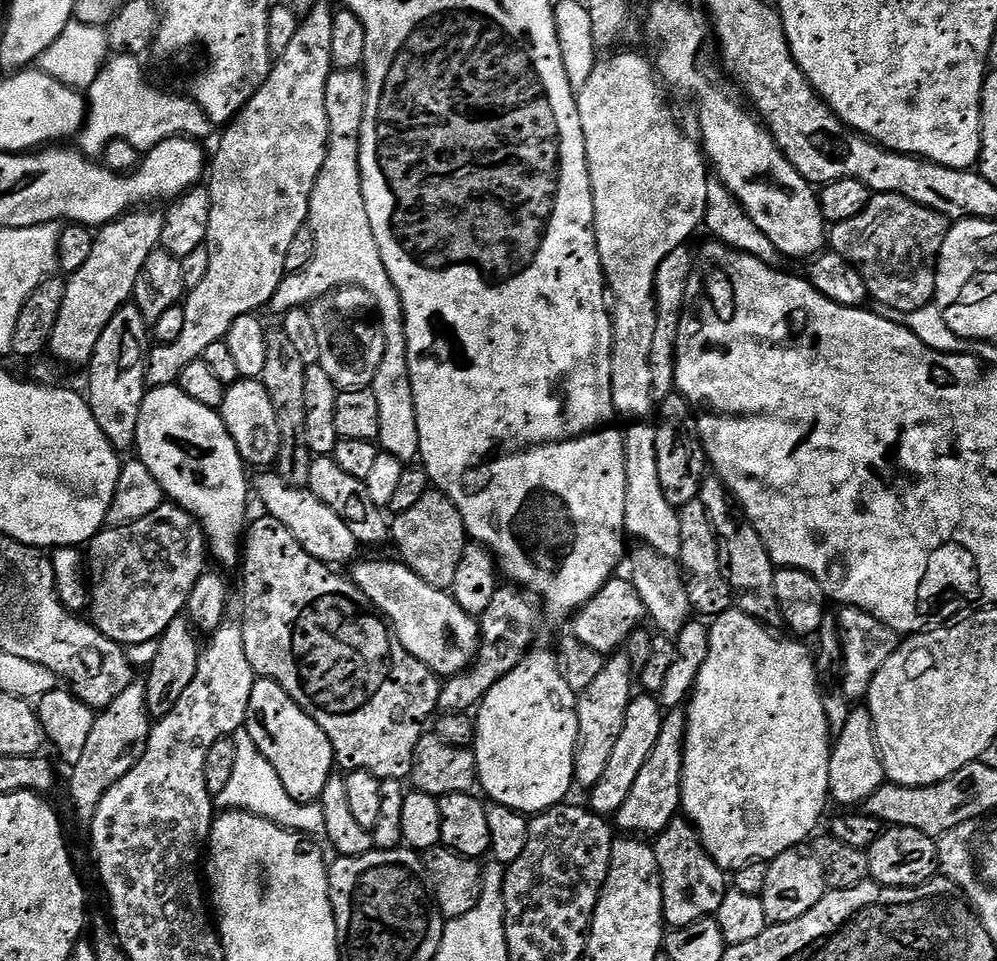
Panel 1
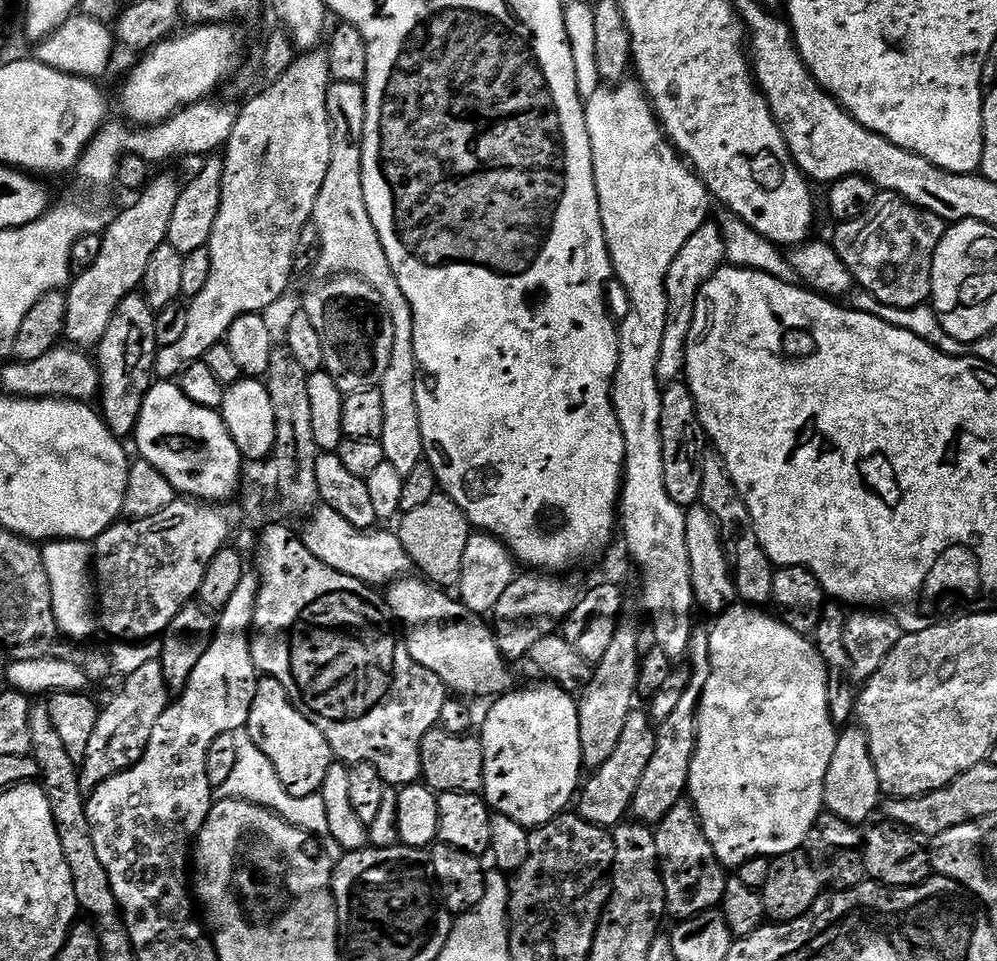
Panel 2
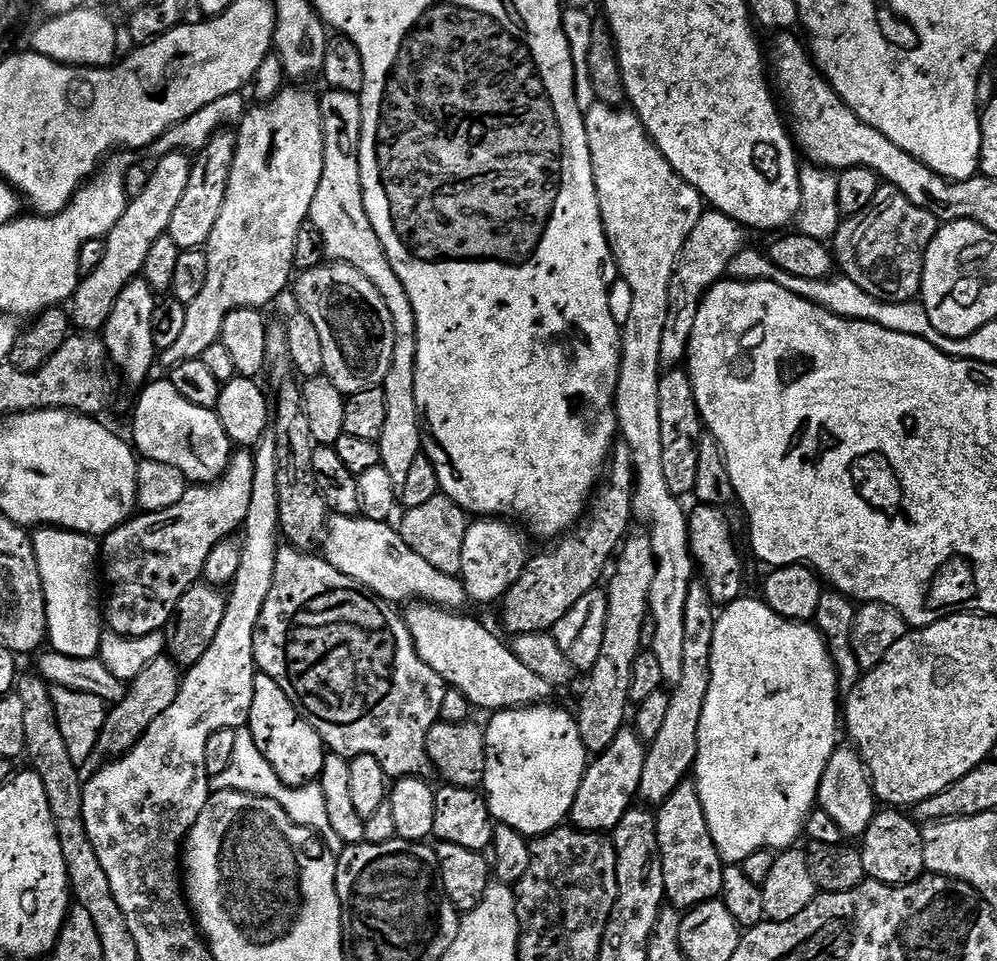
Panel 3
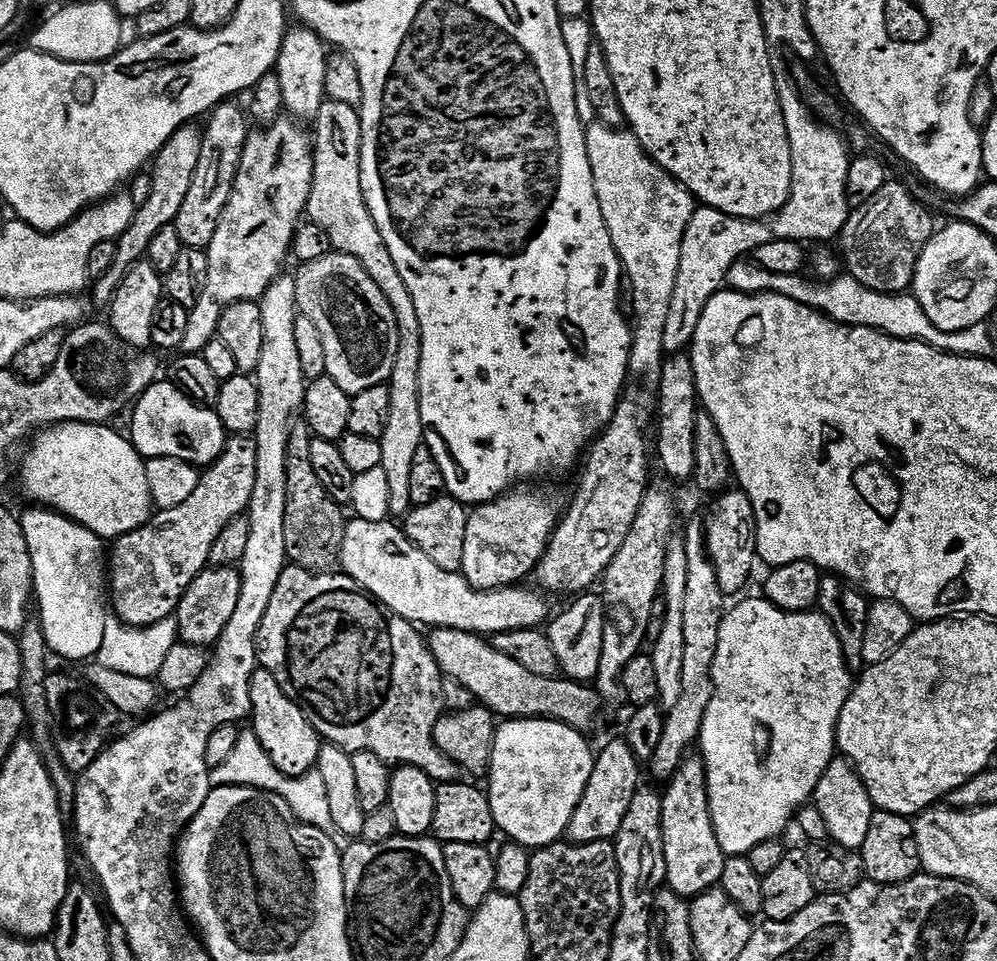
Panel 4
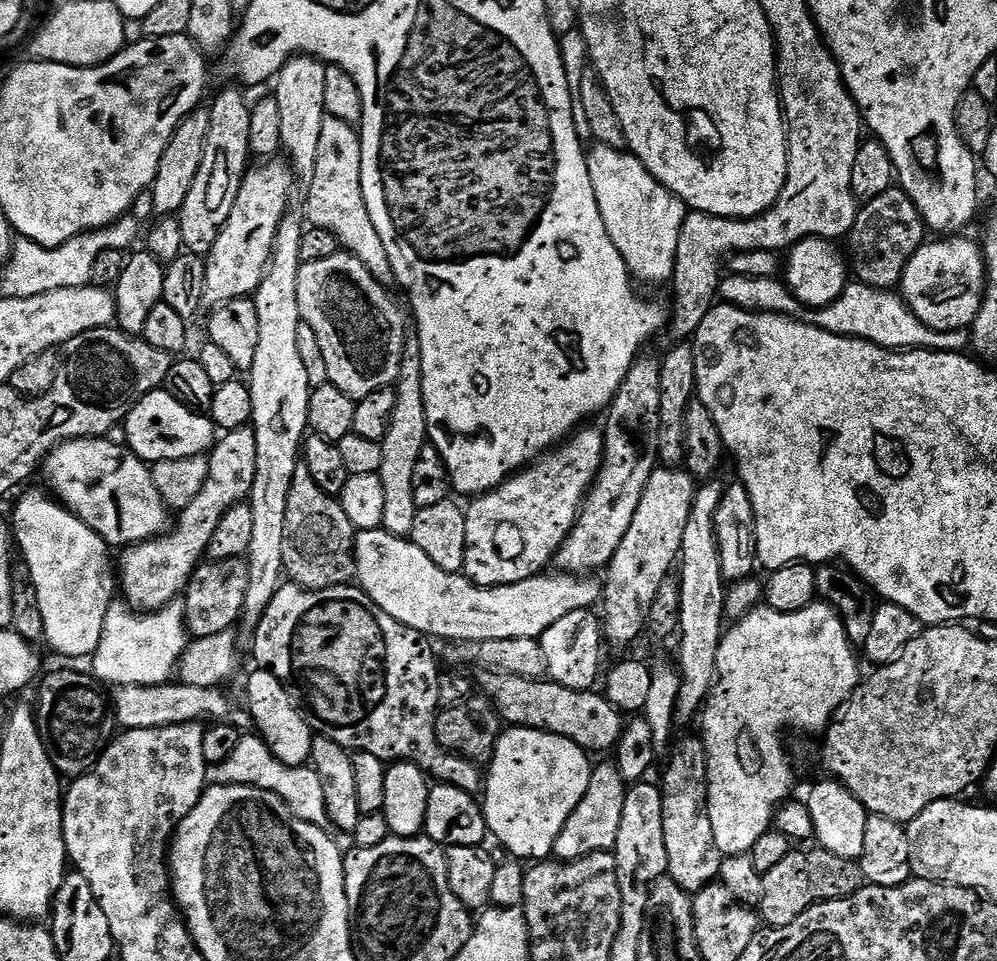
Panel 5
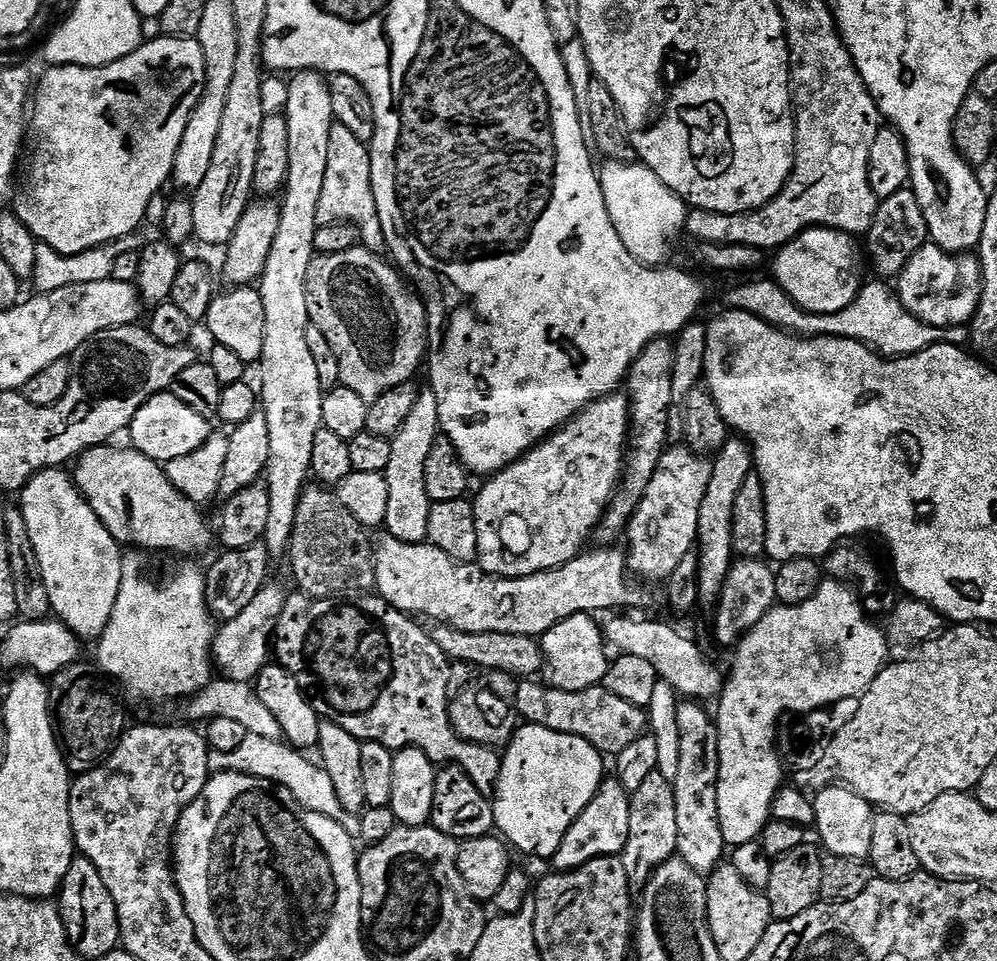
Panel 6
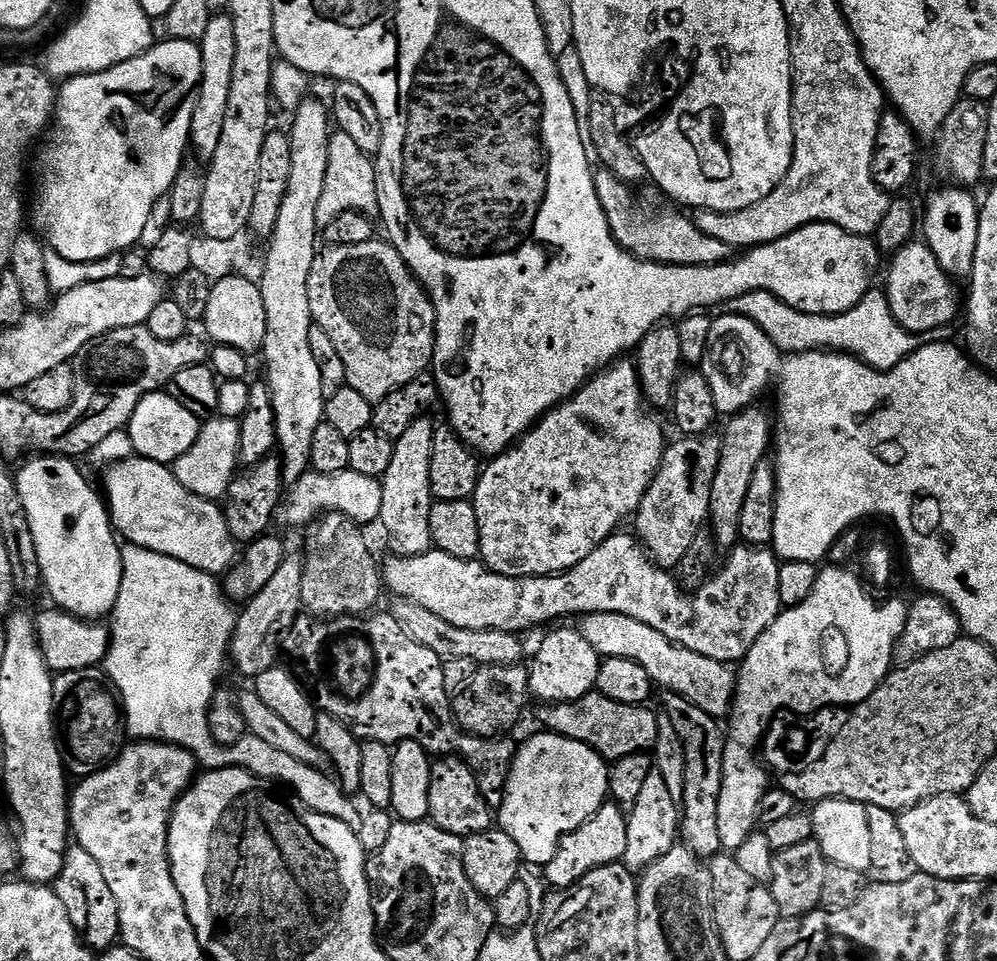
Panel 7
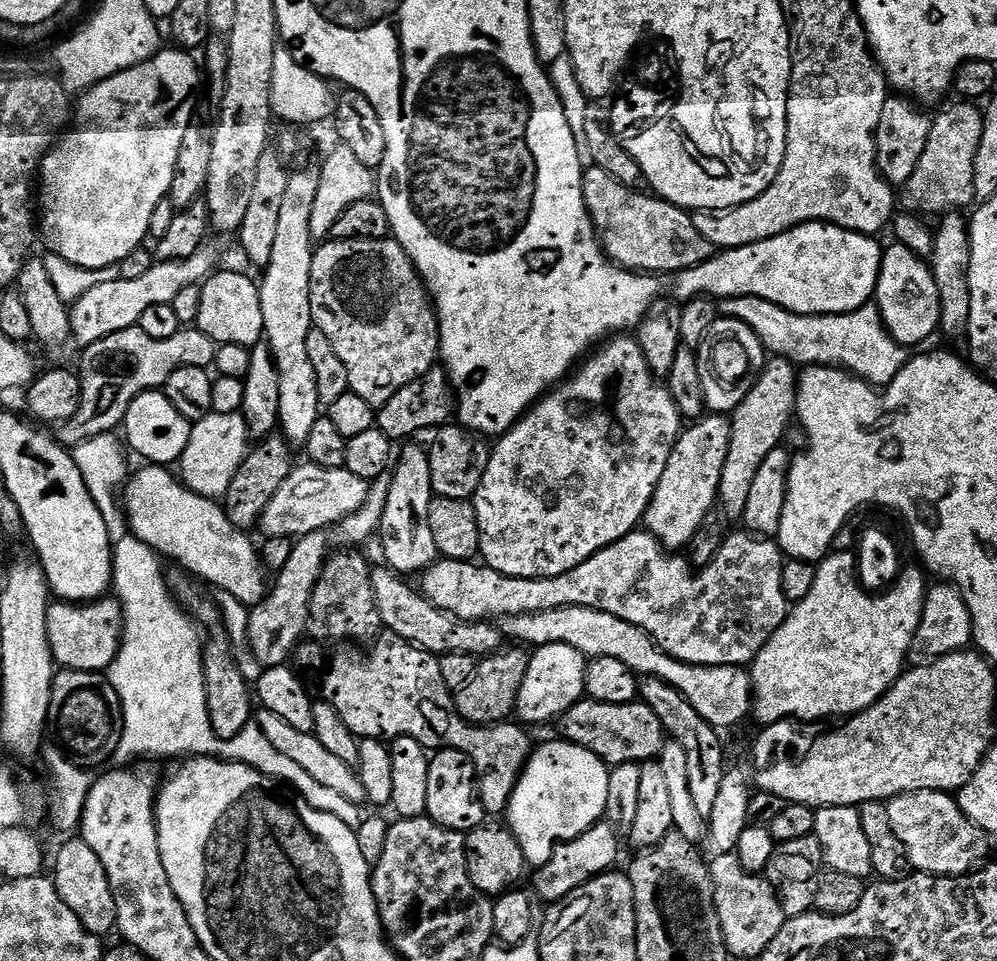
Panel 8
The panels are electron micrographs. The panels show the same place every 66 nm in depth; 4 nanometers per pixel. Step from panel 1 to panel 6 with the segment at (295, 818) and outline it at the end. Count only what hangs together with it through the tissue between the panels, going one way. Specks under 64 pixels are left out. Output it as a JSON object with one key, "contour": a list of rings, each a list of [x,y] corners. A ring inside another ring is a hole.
{"contour":[[[248,736],[238,750],[231,754],[212,752],[208,757],[208,767],[217,772],[247,772],[249,776],[259,780],[269,780],[281,788],[287,788],[290,794],[308,812],[317,812],[332,820],[340,820],[345,815],[342,802],[338,802],[338,794],[334,794],[334,782],[324,772],[319,763],[307,760],[303,751],[297,750],[287,742],[270,742],[266,738]]]}

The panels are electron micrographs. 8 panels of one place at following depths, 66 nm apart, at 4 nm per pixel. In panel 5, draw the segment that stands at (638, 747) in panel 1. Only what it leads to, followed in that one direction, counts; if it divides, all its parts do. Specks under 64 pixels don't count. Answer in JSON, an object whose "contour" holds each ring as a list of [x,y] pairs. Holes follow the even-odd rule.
{"contour":[[[609,762],[609,764],[597,763],[592,770],[592,781],[588,787],[588,793],[584,795],[582,802],[578,802],[574,814],[570,814],[570,818],[566,822],[562,834],[556,839],[555,855],[565,861],[581,860],[583,856],[589,856],[595,852],[612,852],[618,842],[618,830],[622,826],[625,795],[626,781],[620,775],[620,769],[617,765],[612,762]]]}

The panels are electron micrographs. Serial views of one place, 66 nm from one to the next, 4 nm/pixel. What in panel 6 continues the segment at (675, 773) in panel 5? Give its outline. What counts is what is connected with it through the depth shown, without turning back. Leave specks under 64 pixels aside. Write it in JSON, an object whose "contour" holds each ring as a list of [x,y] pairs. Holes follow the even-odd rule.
{"contour":[[[680,702],[677,703],[678,710],[678,732],[682,734],[682,747],[680,755],[680,764],[678,765],[678,778],[672,780],[672,789],[674,790],[674,810],[676,811],[676,825],[678,834],[676,835],[675,855],[690,866],[690,870],[701,874],[711,874],[721,867],[726,851],[724,835],[718,822],[718,730],[716,721],[710,715],[703,703],[700,702]]]}

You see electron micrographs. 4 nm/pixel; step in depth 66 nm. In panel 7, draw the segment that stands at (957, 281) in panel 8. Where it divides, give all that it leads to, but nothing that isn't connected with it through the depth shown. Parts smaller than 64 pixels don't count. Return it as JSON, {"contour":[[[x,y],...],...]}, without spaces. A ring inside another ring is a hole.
{"contour":[[[948,186],[940,188],[928,200],[928,213],[922,216],[923,239],[928,249],[938,258],[944,273],[953,278],[971,277],[974,266],[974,254],[978,246],[978,222],[980,221],[981,205],[967,187]]]}

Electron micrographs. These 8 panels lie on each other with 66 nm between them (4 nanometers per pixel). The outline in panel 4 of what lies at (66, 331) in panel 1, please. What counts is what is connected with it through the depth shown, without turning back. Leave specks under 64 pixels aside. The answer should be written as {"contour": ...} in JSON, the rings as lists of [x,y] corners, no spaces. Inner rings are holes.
{"contour":[[[185,126],[179,128],[173,136],[166,142],[166,146],[162,146],[162,150],[156,155],[155,160],[150,164],[150,177],[152,185],[150,186],[149,198],[136,209],[136,214],[129,224],[129,228],[115,241],[116,257],[113,258],[108,266],[107,272],[95,281],[94,287],[91,289],[92,300],[96,304],[111,305],[112,296],[118,290],[118,286],[122,282],[124,275],[128,273],[128,269],[133,268],[139,260],[145,259],[148,255],[148,247],[150,242],[154,242],[154,234],[158,234],[158,230],[175,225],[178,210],[182,210],[182,202],[186,202],[186,193],[190,191],[190,182],[194,182],[194,170],[198,170],[198,158],[202,154],[202,142],[204,141],[201,129],[196,126]]]}

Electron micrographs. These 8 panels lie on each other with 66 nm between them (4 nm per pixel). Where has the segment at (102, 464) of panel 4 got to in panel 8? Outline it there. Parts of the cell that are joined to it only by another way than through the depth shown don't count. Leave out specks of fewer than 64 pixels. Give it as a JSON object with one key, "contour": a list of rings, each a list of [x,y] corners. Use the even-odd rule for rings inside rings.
{"contour":[[[144,466],[141,472],[133,471],[126,487],[122,492],[122,507],[126,513],[126,524],[141,541],[145,548],[153,548],[158,554],[166,556],[172,560],[177,560],[186,571],[189,577],[197,581],[205,580],[208,584],[213,584],[213,589],[226,591],[232,600],[255,606],[264,599],[266,595],[266,584],[264,588],[265,569],[262,567],[262,556],[252,545],[252,540],[247,531],[235,528],[230,522],[227,511],[220,508],[215,499],[199,496],[196,492],[191,492],[184,483],[175,475],[172,476],[167,467],[164,466]]]}

